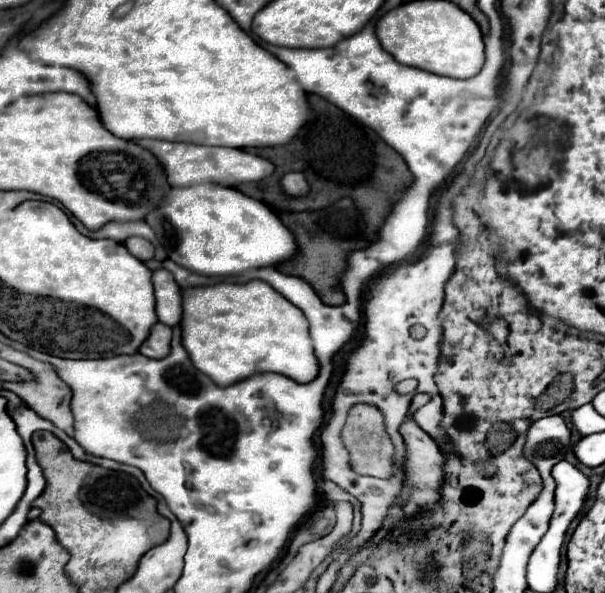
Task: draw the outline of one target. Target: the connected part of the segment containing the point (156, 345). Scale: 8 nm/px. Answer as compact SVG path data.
M154 323L148 339L142 343L138 351L150 359L162 359L164 355L170 353L170 339L172 339L172 329L166 327L164 323Z

